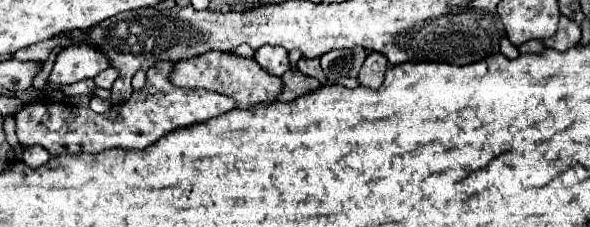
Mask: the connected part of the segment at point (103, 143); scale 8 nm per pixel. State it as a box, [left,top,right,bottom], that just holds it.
[16,61,236,157]

